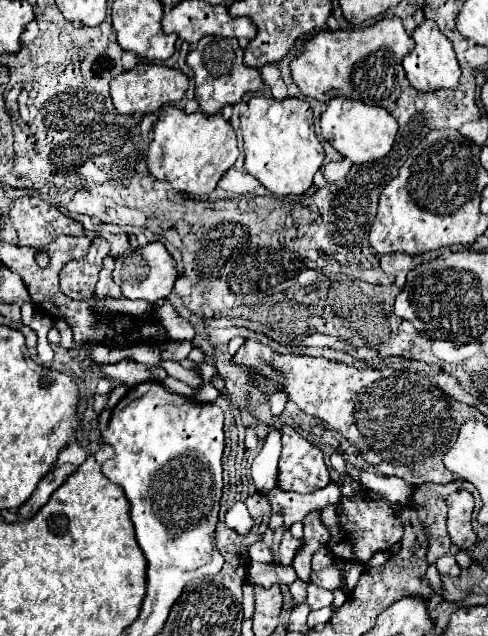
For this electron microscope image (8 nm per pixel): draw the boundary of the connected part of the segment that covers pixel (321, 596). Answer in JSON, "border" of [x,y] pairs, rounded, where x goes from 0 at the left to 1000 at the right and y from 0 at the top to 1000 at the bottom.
{"border":[[[633,918],[625,950],[629,950],[637,959],[654,959],[654,956],[662,956],[662,953],[682,950],[682,934],[678,934],[674,928],[662,928],[662,925],[654,925],[654,921]]]}

